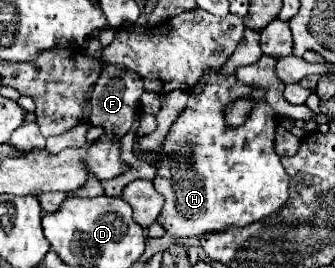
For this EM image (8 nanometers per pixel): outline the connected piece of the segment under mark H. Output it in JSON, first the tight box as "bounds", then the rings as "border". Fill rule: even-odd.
{"bounds":[154,72,290,238],"border":[[[206,72],[204,78],[206,78],[206,88],[204,88],[202,92],[192,92],[192,94],[190,94],[190,100],[188,100],[186,110],[178,116],[176,124],[170,128],[170,132],[168,132],[168,136],[166,136],[166,140],[164,140],[164,148],[162,148],[164,158],[160,158],[160,162],[158,162],[158,166],[156,166],[158,174],[156,174],[156,178],[154,178],[154,188],[166,198],[164,208],[162,208],[160,216],[158,216],[158,222],[166,228],[168,234],[172,234],[172,236],[176,236],[176,238],[202,236],[202,234],[206,234],[206,232],[218,232],[218,230],[222,230],[222,228],[226,228],[226,226],[246,226],[246,224],[252,224],[252,222],[256,222],[256,220],[260,220],[260,218],[264,218],[264,216],[270,216],[272,212],[276,212],[278,208],[282,208],[282,206],[286,204],[286,200],[288,200],[288,182],[290,182],[290,176],[284,172],[284,166],[280,164],[278,154],[274,152],[274,128],[276,128],[276,120],[274,120],[274,118],[276,118],[276,114],[274,114],[274,110],[264,102],[264,92],[260,92],[258,88],[250,88],[250,86],[240,84],[234,76],[232,76],[232,78],[216,78],[214,72]],[[240,96],[254,98],[254,100],[256,100],[256,108],[252,110],[252,114],[250,114],[250,118],[248,118],[248,122],[246,122],[244,126],[230,128],[230,126],[224,124],[222,110],[224,110],[224,106],[226,106],[228,102],[232,102],[234,98],[240,98]]]}

